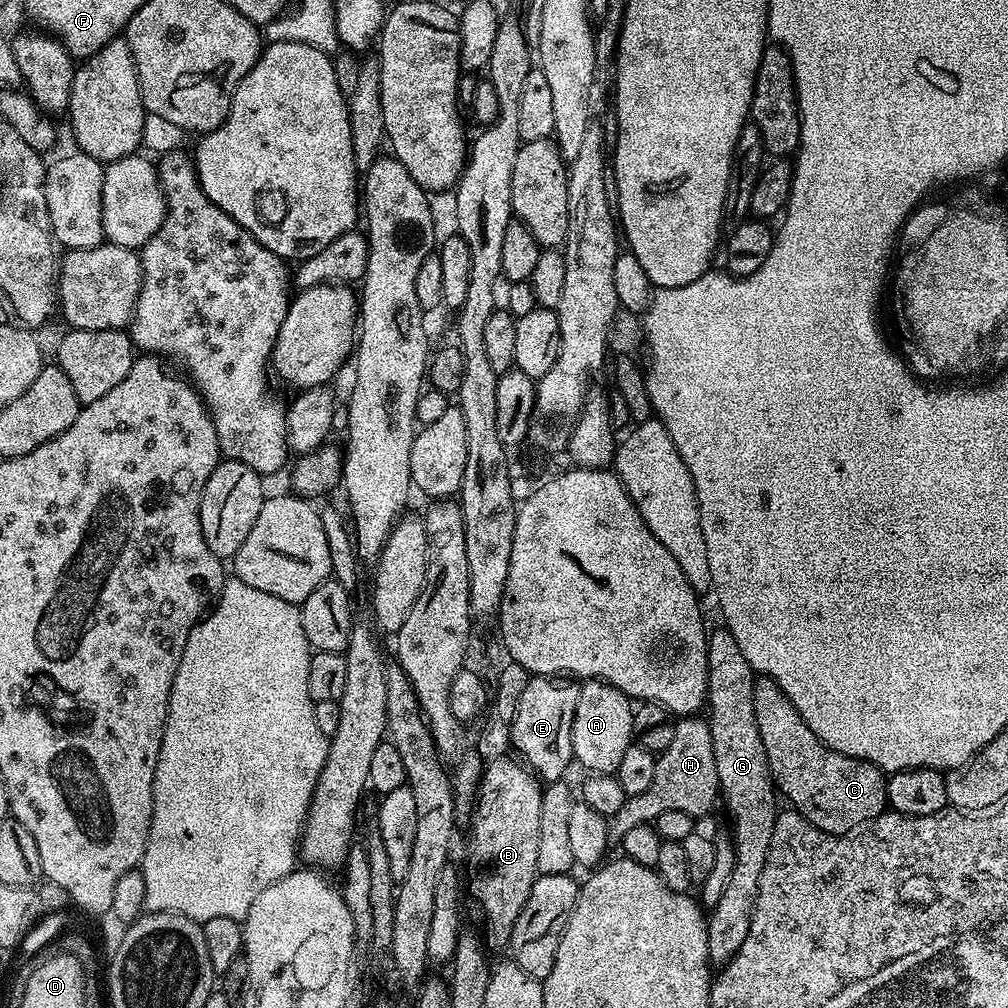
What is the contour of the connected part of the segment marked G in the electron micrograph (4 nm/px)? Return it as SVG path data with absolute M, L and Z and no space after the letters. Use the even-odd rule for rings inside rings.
M723 626L708 632L707 712L719 795L722 797L722 808L724 804L728 811L728 824L732 827L730 843L734 852L730 880L722 890L722 898L706 916L708 959L713 965L723 966L738 954L742 942L746 942L746 934L750 934L750 918L758 898L758 882L762 882L762 870L766 866L766 854L770 850L770 838L774 834L778 811L778 792L774 787L772 771L768 768L766 746L762 746L762 734L758 734L758 722L754 718L754 673L742 650L738 650L734 634Z

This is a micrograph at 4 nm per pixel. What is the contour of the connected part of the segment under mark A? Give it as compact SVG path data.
M586 680L579 685L580 693L573 716L570 742L573 744L572 759L581 764L588 774L615 773L622 754L634 743L632 731L633 701L626 694L605 680Z

